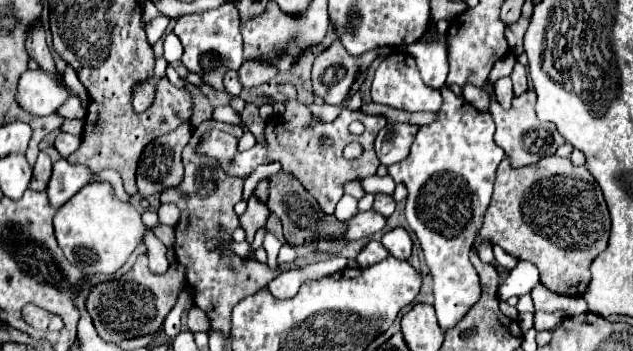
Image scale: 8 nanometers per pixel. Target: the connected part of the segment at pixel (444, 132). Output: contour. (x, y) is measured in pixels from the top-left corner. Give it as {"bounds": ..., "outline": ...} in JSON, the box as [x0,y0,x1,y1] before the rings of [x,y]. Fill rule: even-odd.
{"bounds":[389,87,505,331],"outline":[[[443,87],[441,95],[443,95],[443,109],[437,113],[439,119],[419,129],[411,145],[411,153],[407,155],[405,161],[391,165],[389,175],[395,179],[395,183],[407,185],[407,191],[409,191],[407,205],[405,205],[407,223],[415,231],[417,239],[421,241],[421,247],[425,249],[425,261],[433,275],[435,311],[437,311],[439,327],[445,331],[445,329],[455,327],[459,319],[463,319],[463,315],[481,297],[479,275],[475,273],[475,267],[469,261],[469,233],[471,233],[471,243],[475,243],[475,237],[479,235],[479,229],[483,225],[483,215],[491,201],[495,169],[503,161],[505,153],[493,141],[495,123],[489,113],[477,111],[463,97],[457,97],[449,87]]]}

